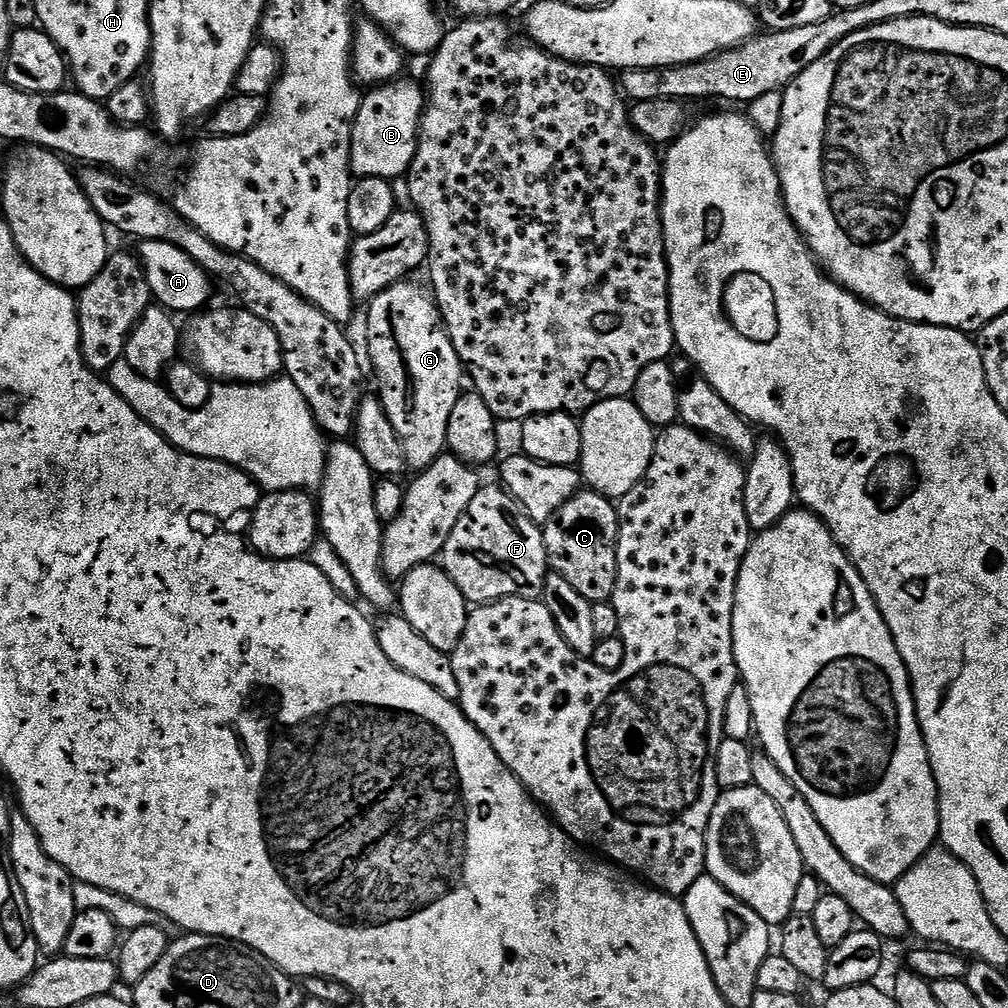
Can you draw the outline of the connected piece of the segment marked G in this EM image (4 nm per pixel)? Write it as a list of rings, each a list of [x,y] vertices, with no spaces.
[[[401,282],[390,286],[382,294],[378,294],[367,305],[368,308],[368,356],[372,359],[372,364],[376,367],[376,380],[380,383],[378,395],[382,406],[386,410],[386,414],[390,418],[390,422],[394,426],[394,430],[398,434],[398,438],[404,447],[406,464],[409,469],[423,470],[429,468],[438,457],[445,455],[448,447],[448,427],[450,426],[450,413],[454,410],[454,402],[458,402],[462,391],[460,385],[460,372],[462,376],[462,365],[458,354],[454,350],[454,346],[448,337],[448,330],[444,327],[441,318],[440,310],[436,307],[436,301],[427,287],[419,288],[416,284],[408,284],[412,282]]]

